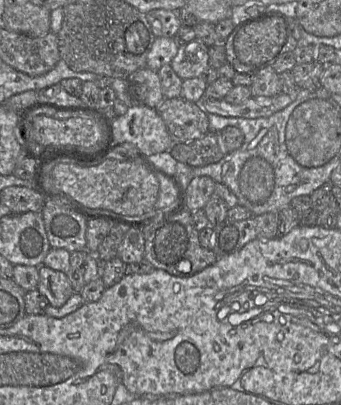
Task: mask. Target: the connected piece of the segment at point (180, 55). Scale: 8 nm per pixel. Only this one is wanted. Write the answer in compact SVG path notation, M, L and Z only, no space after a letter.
M195 38L185 45L180 45L170 65L182 80L200 77L209 67L208 49L208 46Z

